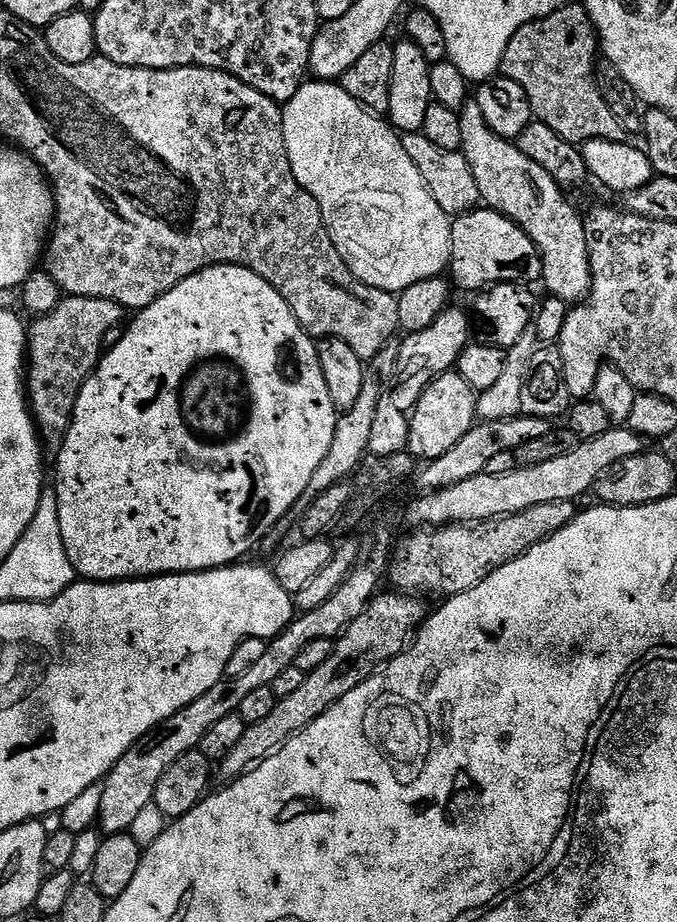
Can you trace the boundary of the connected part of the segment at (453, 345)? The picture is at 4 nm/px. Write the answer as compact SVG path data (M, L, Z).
M449 306L444 312L438 314L438 318L430 323L424 330L417 332L409 332L403 339L399 341L400 353L398 354L398 366L391 384L385 387L382 398L378 402L378 414L374 414L374 430L370 434L369 453L372 456L389 456L390 454L398 454L405 451L410 438L410 418L412 417L412 408L418 402L418 398L426 390L426 386L430 386L430 382L434 382L434 378L438 378L444 372L451 372L460 363L460 356L470 343L470 335L472 328L468 325L468 316L460 308Z

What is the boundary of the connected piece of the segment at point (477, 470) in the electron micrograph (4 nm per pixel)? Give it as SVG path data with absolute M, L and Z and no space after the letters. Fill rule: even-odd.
M523 414L514 418L505 420L488 420L477 422L472 425L472 429L458 442L458 446L446 450L442 458L431 461L428 468L419 473L421 489L435 490L437 488L449 488L458 482L466 482L466 478L474 478L486 472L486 466L492 461L497 454L506 454L507 452L516 452L518 446L531 442L534 438L542 438L550 434L554 424L552 420L543 420L537 416L525 416Z

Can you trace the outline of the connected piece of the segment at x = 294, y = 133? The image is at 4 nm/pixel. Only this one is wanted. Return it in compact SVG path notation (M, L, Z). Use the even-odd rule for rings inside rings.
M305 82L301 84L294 94L294 98L290 98L287 104L283 105L282 111L284 113L284 141L294 178L298 178L298 182L314 198L314 202L318 202L318 210L322 210L324 225L338 250L338 254L344 259L349 270L362 283L366 286L374 286L383 292L399 294L408 286L422 282L423 279L439 277L451 265L452 220L442 210L442 206L438 206L438 202L434 202L434 194L430 194L422 174L418 174L418 166L414 166L414 158L410 158L410 154L406 154L403 139L387 119L363 108L357 100L350 98L350 94L346 94L346 90L336 82Z

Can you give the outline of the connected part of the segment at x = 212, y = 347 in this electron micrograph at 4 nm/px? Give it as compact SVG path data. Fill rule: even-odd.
M236 264L215 265L178 282L178 286L174 286L166 294L162 294L149 308L139 309L135 316L136 321L130 326L127 325L123 338L101 355L96 369L88 375L88 380L82 386L82 390L76 399L72 425L66 434L66 442L62 446L62 450L55 453L54 456L54 460L56 460L54 491L58 502L58 522L62 526L62 542L66 546L66 554L74 566L77 577L88 582L138 580L150 576L167 576L177 572L205 572L211 568L226 568L229 564L243 561L247 557L244 555L255 544L259 545L282 517L289 515L295 509L298 498L302 498L306 486L310 486L310 477L314 475L314 470L318 470L322 458L326 458L326 454L330 450L330 442L334 442L338 413L334 402L330 402L330 389L326 386L326 378L322 378L322 366L318 362L318 354L316 353L317 341L305 332L298 322L298 318L294 318L294 314L288 303L282 298L282 294L278 294L278 290L274 290L274 286L270 286L270 282L266 282L258 273L251 272L248 268L239 268Z

